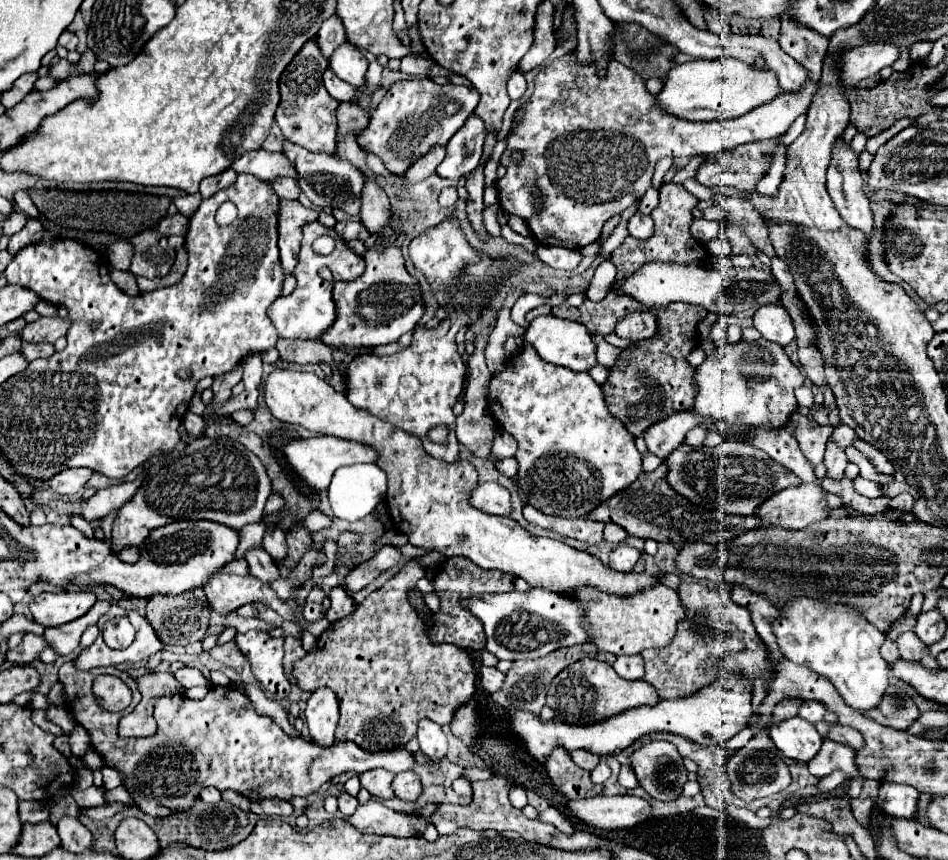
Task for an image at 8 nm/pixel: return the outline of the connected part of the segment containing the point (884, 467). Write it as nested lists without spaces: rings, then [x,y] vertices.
[[[856,441],[854,443],[854,447],[856,449],[860,449],[868,459],[870,459],[870,463],[878,469],[878,473],[884,473],[884,475],[892,475],[894,473],[894,467],[890,465],[890,461],[878,451],[878,449],[874,449],[872,445],[868,445],[868,443],[864,443],[864,441]]]

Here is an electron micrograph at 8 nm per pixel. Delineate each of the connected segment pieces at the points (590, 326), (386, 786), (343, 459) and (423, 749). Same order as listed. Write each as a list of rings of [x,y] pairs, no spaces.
[[[608,293],[600,303],[592,303],[588,299],[580,307],[562,303],[558,307],[552,307],[552,315],[570,319],[570,321],[578,321],[578,323],[586,325],[586,329],[592,335],[608,335],[608,333],[614,333],[616,323],[620,319],[624,319],[628,313],[646,311],[646,309],[648,307],[642,307],[642,303],[638,303],[626,295]]]
[[[370,769],[360,775],[362,787],[378,799],[392,799],[394,797],[392,779],[394,779],[394,773],[386,771],[386,769]]]
[[[312,437],[312,439],[300,439],[300,441],[290,441],[284,445],[284,455],[290,463],[290,467],[300,475],[300,479],[312,487],[312,489],[328,489],[332,475],[336,469],[344,465],[354,465],[354,463],[376,463],[378,453],[374,447],[360,445],[358,441],[348,441],[348,439],[338,439],[338,437]]]
[[[424,719],[424,721],[420,721],[416,737],[418,737],[418,743],[420,743],[420,753],[426,757],[428,763],[440,763],[446,757],[448,739],[442,733],[440,725]]]

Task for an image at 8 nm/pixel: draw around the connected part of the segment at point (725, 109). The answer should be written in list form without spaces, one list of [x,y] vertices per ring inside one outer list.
[[[688,61],[676,65],[664,83],[662,93],[656,97],[660,107],[668,113],[688,121],[734,119],[750,109],[772,101],[778,95],[778,75],[766,67],[754,67],[744,61]]]

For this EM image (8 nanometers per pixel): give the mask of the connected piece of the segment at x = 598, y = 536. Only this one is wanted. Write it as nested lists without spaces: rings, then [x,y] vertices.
[[[524,505],[522,515],[528,523],[534,523],[538,527],[556,531],[564,537],[572,537],[578,541],[584,541],[588,545],[596,545],[602,541],[602,521],[590,521],[590,519],[564,519],[564,517],[550,517],[534,509],[532,505]]]

